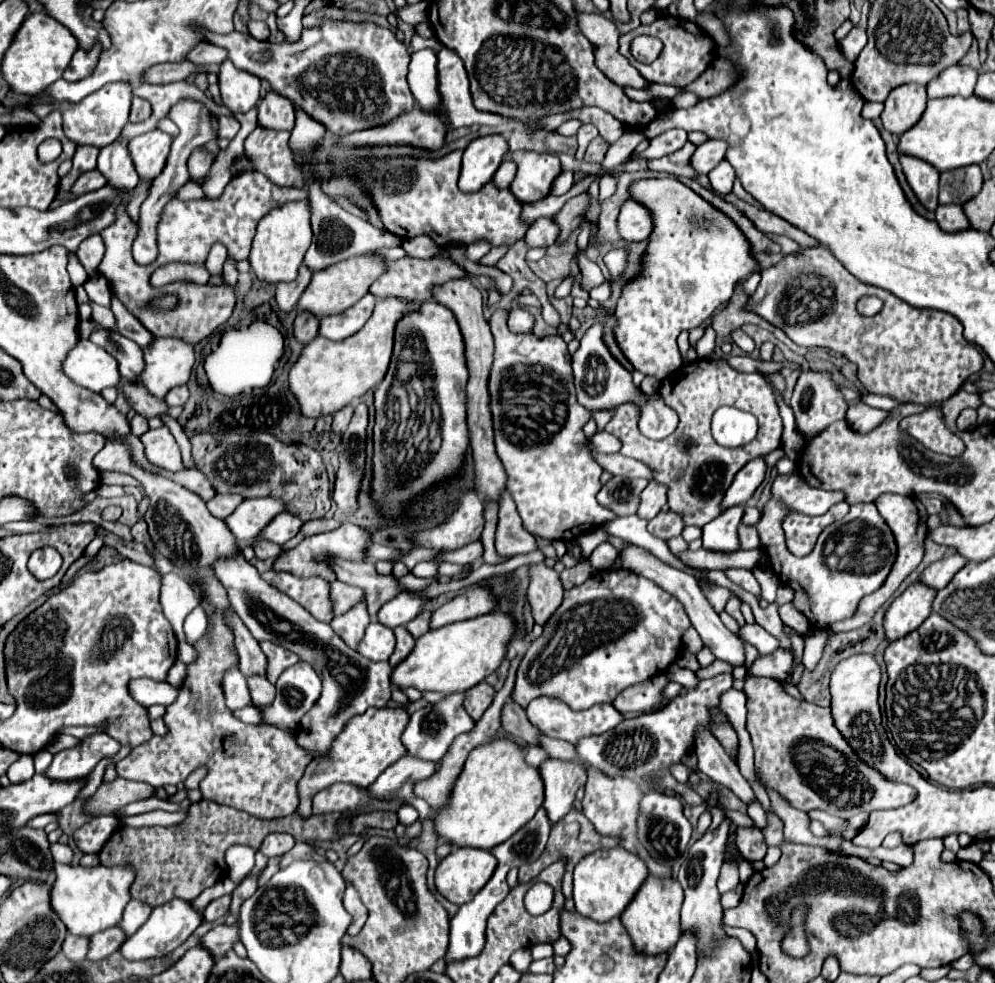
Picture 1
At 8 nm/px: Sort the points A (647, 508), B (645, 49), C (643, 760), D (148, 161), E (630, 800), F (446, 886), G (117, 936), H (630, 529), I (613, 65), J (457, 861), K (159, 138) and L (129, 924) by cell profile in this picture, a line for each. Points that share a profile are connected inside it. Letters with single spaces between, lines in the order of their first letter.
A
B
C
D K
E
F J
G
H
I
L

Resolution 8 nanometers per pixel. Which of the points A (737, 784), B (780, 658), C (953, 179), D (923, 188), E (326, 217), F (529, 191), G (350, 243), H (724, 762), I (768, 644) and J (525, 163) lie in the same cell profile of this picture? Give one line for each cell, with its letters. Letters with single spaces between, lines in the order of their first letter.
A H
B
C
D
E G
F J
I

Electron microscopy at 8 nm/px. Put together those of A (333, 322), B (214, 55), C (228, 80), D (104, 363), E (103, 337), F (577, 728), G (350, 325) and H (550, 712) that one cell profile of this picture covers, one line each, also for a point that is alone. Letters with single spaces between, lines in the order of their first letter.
A G
B
C
D
E
F H

